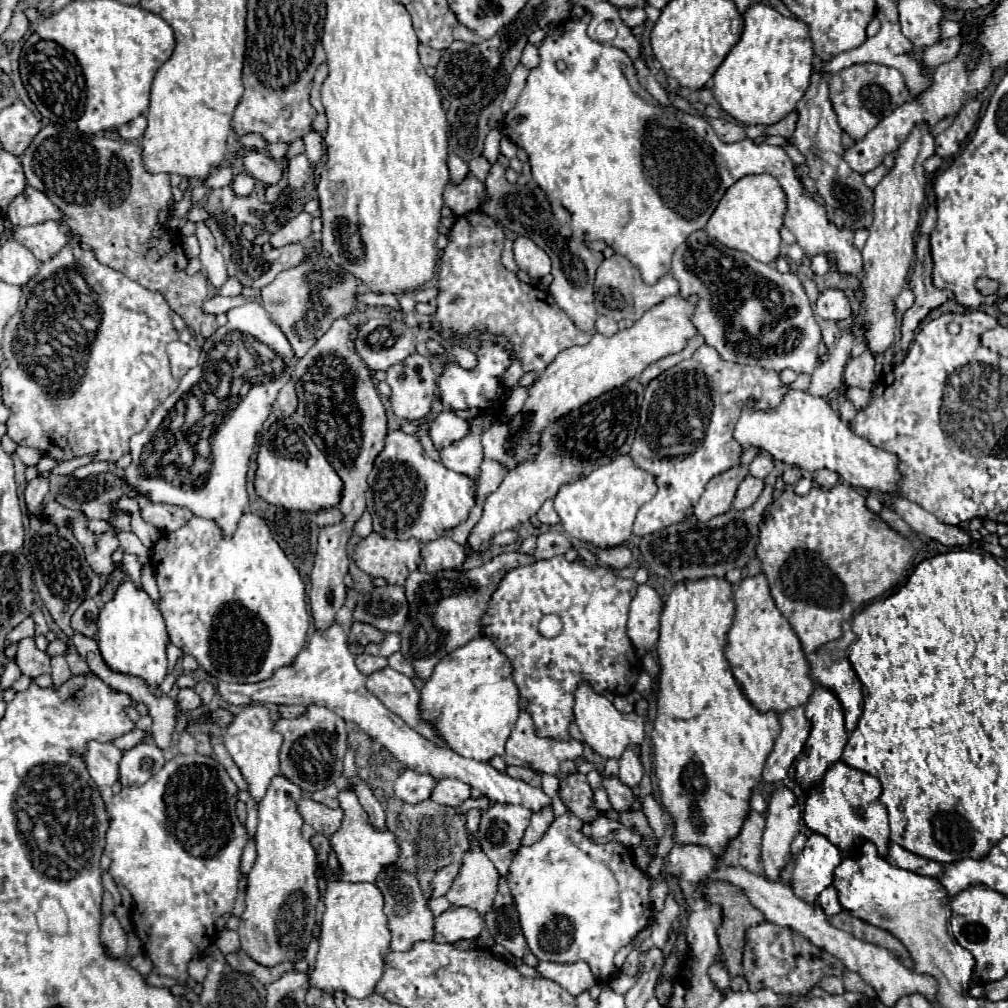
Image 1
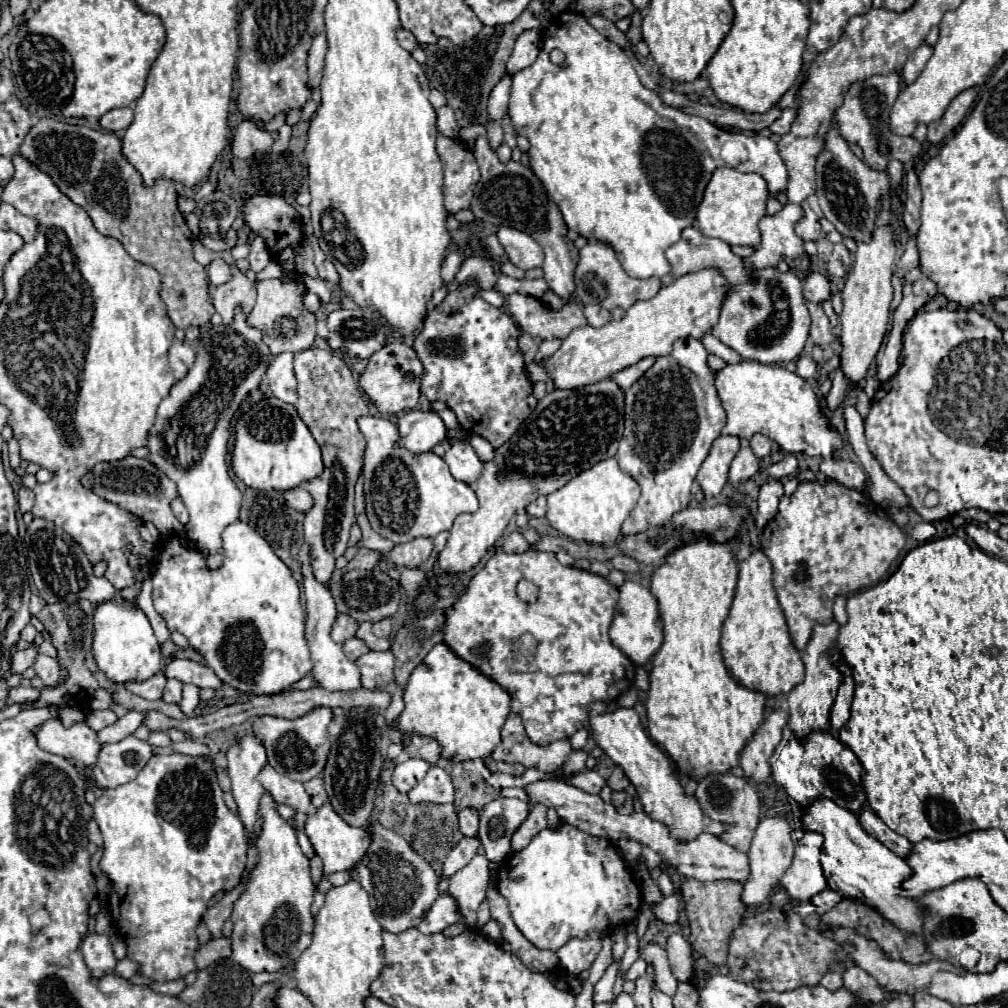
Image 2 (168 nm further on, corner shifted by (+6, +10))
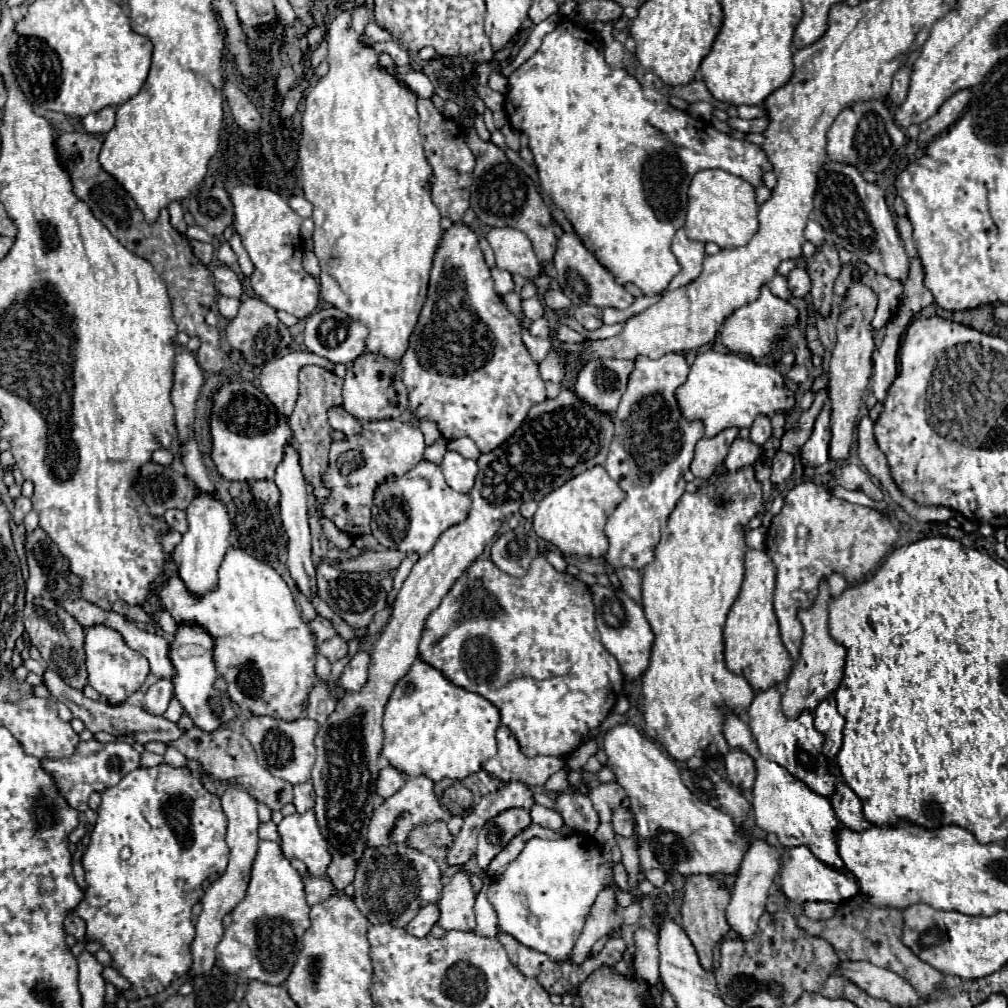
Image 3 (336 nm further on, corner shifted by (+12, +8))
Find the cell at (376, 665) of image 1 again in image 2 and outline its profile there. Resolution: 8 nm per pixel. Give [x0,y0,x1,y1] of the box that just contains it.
[344,638,370,662]

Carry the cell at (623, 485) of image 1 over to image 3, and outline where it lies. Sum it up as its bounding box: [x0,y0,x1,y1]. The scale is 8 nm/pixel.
[534,466,622,558]

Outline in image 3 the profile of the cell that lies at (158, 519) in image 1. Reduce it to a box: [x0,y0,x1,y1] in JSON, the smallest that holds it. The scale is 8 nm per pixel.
[164,510,188,534]

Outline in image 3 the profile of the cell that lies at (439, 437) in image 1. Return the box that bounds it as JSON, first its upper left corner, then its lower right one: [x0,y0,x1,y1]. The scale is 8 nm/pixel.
[320,420,424,538]

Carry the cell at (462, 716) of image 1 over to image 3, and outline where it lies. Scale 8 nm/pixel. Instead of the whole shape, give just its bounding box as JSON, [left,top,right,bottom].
[380,660,500,782]

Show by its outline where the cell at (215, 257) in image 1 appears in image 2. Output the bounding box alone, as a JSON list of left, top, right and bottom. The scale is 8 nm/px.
[208,258,232,286]

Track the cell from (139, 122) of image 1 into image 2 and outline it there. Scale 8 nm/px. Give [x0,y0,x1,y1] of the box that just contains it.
[100,108,134,132]

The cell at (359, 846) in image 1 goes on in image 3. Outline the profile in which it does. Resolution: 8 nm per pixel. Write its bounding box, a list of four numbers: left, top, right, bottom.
[278,810,330,876]

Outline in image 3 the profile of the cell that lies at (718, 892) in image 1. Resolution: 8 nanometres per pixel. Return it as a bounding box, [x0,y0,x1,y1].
[680,876,730,970]

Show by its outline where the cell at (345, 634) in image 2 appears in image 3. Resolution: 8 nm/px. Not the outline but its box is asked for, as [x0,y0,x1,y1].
[310,616,336,642]

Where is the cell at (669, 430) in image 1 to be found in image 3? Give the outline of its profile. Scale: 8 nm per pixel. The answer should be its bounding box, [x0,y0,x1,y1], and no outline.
[604,352,704,570]

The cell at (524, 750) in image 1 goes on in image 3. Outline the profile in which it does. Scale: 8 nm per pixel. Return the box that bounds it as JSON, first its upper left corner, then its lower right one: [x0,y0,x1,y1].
[483,726,564,786]

